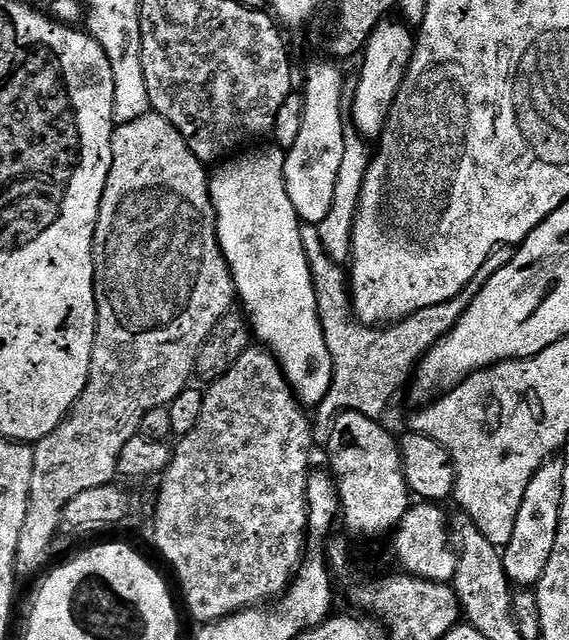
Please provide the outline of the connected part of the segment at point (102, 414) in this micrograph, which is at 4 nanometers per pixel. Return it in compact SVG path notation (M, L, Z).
M150 113L139 117L135 121L127 121L120 124L113 132L111 141L111 173L107 177L107 185L103 189L103 201L99 205L99 217L97 228L93 238L93 264L95 265L95 297L97 298L97 332L95 333L95 349L91 353L91 369L89 380L79 397L79 401L69 410L69 416L59 424L47 437L43 437L33 447L35 453L35 469L31 477L31 493L27 505L27 519L23 521L23 531L19 537L17 549L18 560L22 564L37 563L45 555L45 550L53 543L57 535L57 527L62 526L61 510L79 493L87 489L99 489L99 485L107 485L118 478L117 461L123 445L131 441L131 437L139 434L140 422L143 421L145 413L156 407L168 407L183 388L190 386L194 378L199 349L207 341L211 329L227 314L235 303L235 288L233 285L233 274L225 260L225 254L217 240L217 215L213 211L213 202L209 196L209 176L206 164L200 163L191 153L187 141L161 115Z

